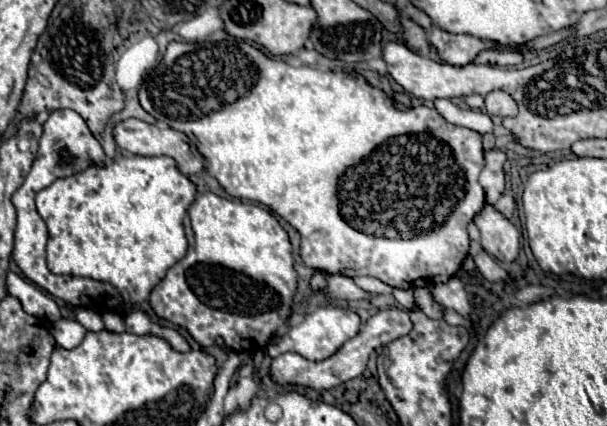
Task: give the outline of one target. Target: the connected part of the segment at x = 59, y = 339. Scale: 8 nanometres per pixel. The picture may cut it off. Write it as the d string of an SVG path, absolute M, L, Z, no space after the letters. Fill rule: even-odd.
M58 320L52 324L52 336L56 344L68 350L76 348L82 342L84 334L86 334L86 328L76 320Z

